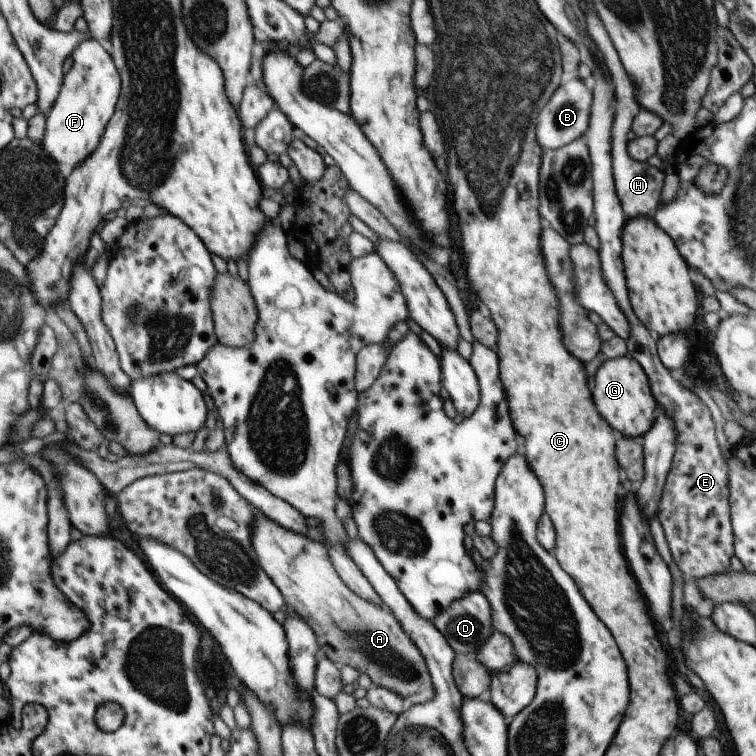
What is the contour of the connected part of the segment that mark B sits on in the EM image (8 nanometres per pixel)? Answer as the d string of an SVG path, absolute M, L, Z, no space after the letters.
M579 77L571 78L557 87L553 96L547 100L545 112L541 112L541 120L537 120L537 138L542 150L552 151L555 148L561 148L572 140L579 138L588 128L589 114L592 106L592 91Z

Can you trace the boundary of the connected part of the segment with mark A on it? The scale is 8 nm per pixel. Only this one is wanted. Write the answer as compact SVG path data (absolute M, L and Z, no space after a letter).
M258 511L257 518L252 522L252 540L253 550L256 552L263 572L269 574L269 580L277 584L281 592L285 592L287 612L289 614L297 612L312 628L320 648L320 655L329 658L337 665L351 665L368 676L375 684L390 689L402 699L408 698L409 704L424 703L436 695L425 657L416 647L415 642L403 631L393 612L384 605L373 605L355 596L339 580L329 561L325 544L313 541L312 537L305 537L304 534L281 528Z

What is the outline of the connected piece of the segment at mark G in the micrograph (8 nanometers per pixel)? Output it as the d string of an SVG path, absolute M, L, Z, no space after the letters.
M619 357L603 360L603 364L595 371L593 377L593 404L597 412L623 438L639 438L651 430L655 398L647 386L647 374L635 359Z

